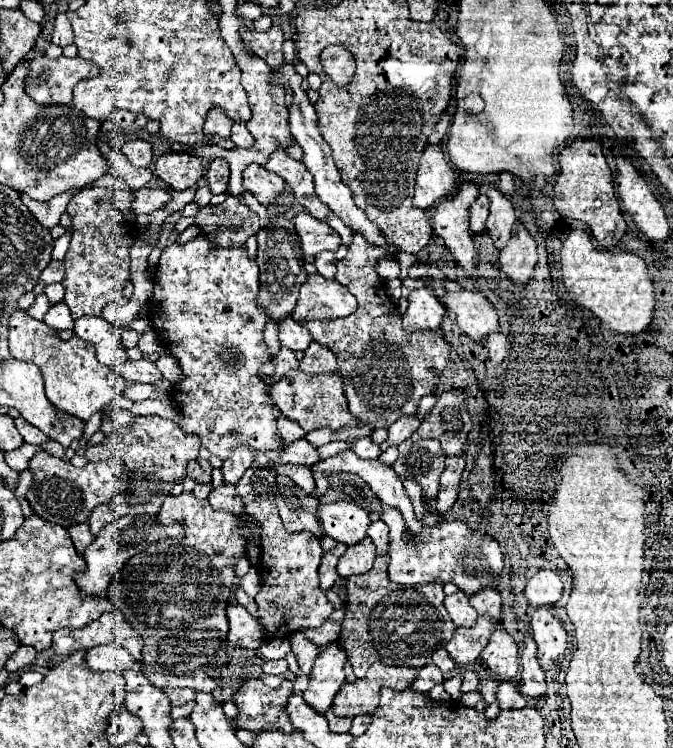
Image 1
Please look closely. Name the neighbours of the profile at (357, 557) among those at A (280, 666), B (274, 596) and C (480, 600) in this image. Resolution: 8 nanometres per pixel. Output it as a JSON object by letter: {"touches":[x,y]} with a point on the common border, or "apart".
{"A":"apart","B":"apart","C":"apart"}

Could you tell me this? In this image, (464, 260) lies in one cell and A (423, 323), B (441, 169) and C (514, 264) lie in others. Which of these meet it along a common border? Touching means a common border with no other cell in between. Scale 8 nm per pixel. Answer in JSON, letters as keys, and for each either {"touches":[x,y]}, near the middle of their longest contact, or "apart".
{"A":"apart","B":{"touches":[449,196]},"C":"apart"}

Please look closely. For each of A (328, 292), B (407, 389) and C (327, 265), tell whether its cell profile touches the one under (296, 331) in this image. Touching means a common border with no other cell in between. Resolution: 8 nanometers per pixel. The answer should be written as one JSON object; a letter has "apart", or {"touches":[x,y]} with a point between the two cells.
{"A":{"touches":[296,319]},"B":{"touches":[309,330]},"C":"apart"}

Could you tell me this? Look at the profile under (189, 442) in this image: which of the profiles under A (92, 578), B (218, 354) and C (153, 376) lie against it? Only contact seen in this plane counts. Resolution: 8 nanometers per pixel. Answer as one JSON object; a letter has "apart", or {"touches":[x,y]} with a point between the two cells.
{"A":{"touches":[137,514]},"B":{"touches":[190,433]},"C":"apart"}

